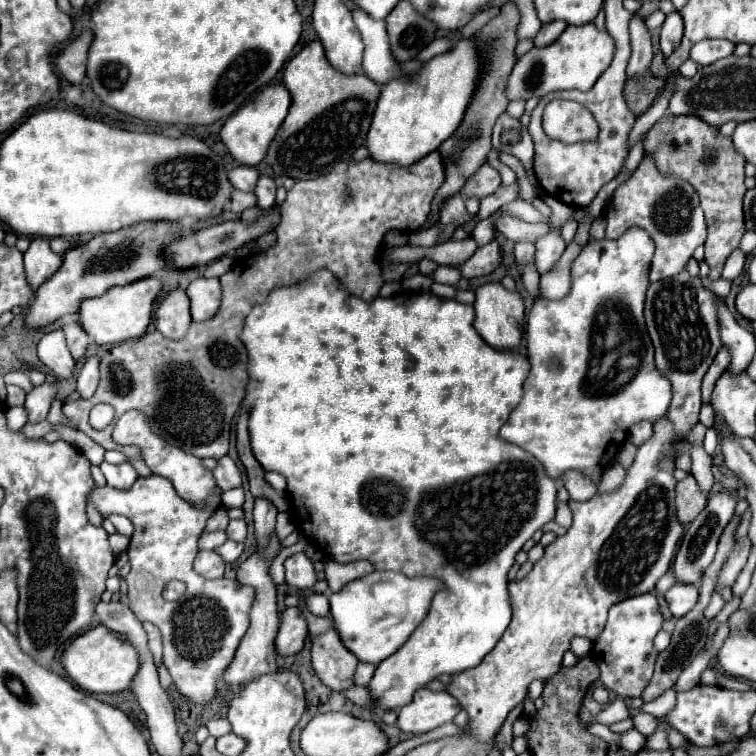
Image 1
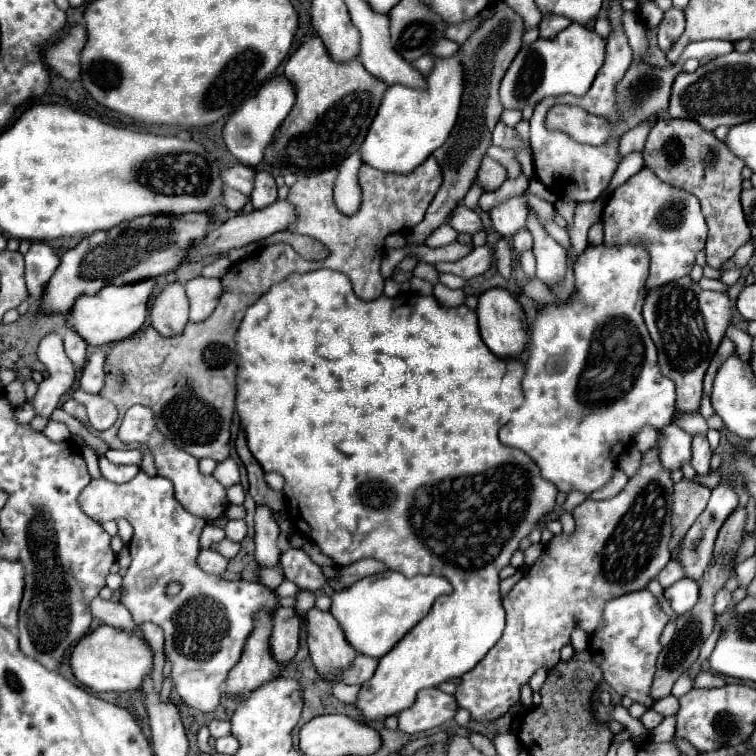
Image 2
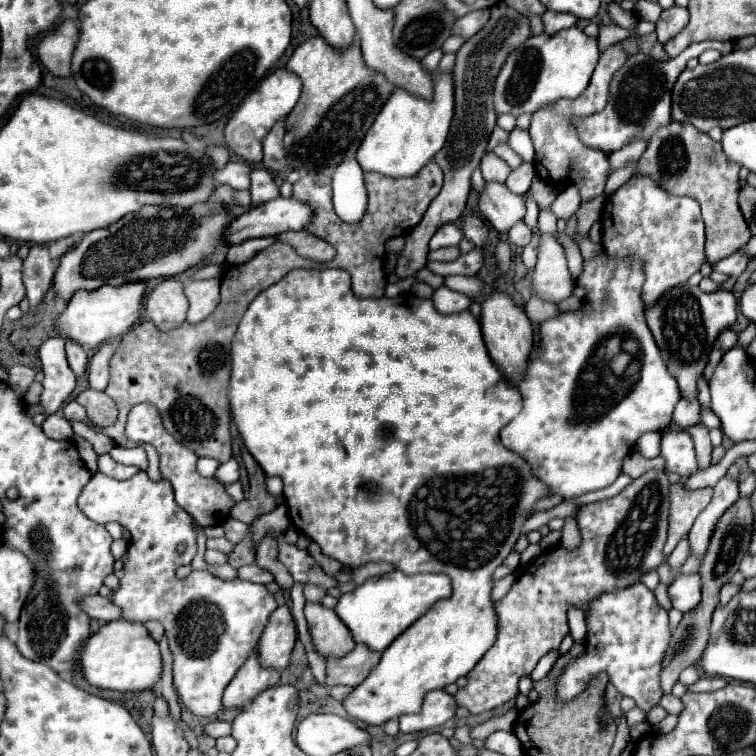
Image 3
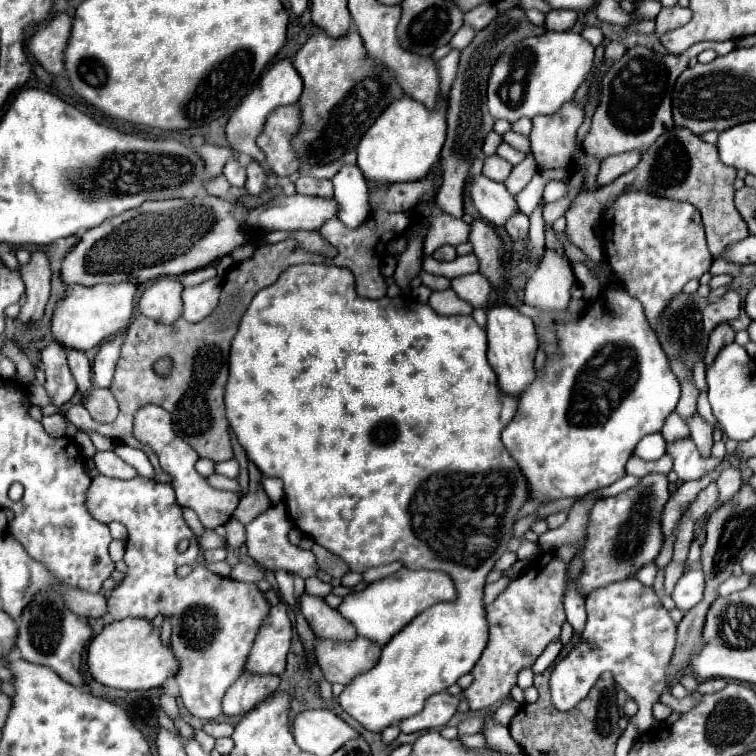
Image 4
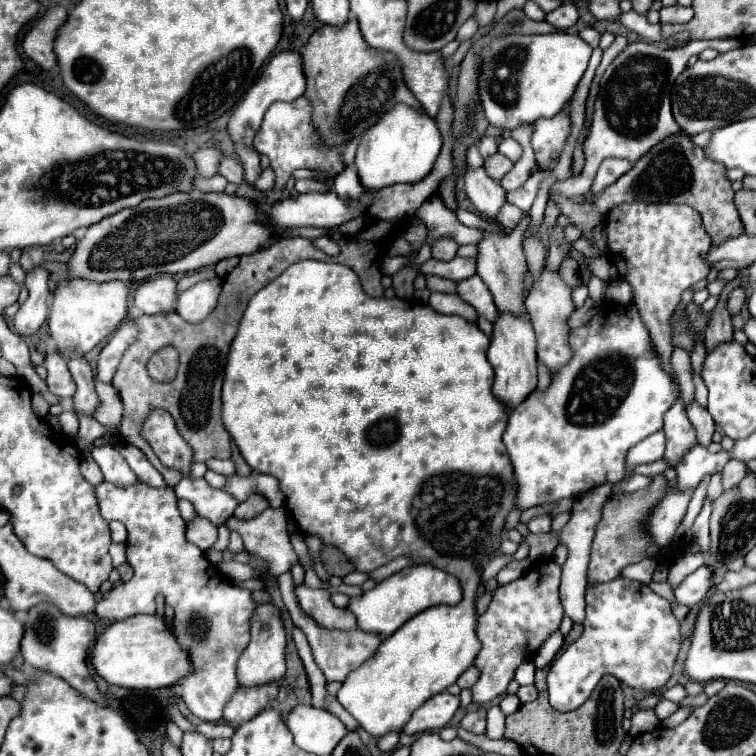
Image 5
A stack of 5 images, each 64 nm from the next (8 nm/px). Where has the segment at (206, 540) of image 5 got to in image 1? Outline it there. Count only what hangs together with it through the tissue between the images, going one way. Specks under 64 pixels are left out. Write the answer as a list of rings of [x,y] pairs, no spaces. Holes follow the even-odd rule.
[[[226,540],[226,544],[222,544],[222,546],[216,548],[216,552],[222,556],[222,560],[224,560],[226,564],[232,564],[232,562],[236,562],[238,556],[242,554],[242,544],[232,542],[232,540]]]

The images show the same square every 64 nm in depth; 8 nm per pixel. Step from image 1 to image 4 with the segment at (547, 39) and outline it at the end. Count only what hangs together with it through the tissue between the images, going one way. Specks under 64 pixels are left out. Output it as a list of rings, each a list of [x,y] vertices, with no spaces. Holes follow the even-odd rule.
[[[550,10],[546,14],[546,30],[570,30],[578,20],[578,14],[572,10]]]

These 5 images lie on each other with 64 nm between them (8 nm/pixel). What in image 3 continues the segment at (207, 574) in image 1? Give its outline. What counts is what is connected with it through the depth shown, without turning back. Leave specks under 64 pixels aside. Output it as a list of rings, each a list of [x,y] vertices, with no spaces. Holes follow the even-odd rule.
[[[206,550],[204,560],[206,560],[210,566],[222,566],[222,564],[228,562],[228,556],[222,554],[222,552],[218,552],[218,550]]]

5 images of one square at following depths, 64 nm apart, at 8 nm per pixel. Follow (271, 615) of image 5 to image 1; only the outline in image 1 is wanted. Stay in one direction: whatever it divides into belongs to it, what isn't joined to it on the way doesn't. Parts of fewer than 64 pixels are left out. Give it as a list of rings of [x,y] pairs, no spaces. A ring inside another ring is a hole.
[[[286,608],[280,618],[276,652],[284,658],[298,654],[308,640],[308,622],[300,608]]]

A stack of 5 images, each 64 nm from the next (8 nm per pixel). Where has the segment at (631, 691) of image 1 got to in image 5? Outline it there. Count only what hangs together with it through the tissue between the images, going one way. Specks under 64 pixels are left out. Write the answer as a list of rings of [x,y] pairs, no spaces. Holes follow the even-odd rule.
[[[624,576],[604,584],[590,584],[586,588],[586,618],[582,626],[584,626],[582,636],[552,662],[548,672],[550,704],[558,712],[570,712],[582,706],[604,674],[612,674],[624,686],[642,692],[656,692],[666,686],[668,678],[672,676],[672,666],[680,650],[680,630],[678,630],[680,622],[674,618],[668,600],[652,592],[646,584]],[[640,710],[640,712],[636,712],[636,714],[632,714],[632,728],[630,728],[630,732],[634,734],[634,736],[638,736],[638,734],[642,734],[642,732],[650,732],[652,728],[656,728],[660,724],[660,720],[656,718],[656,714],[654,714],[654,710]]]

